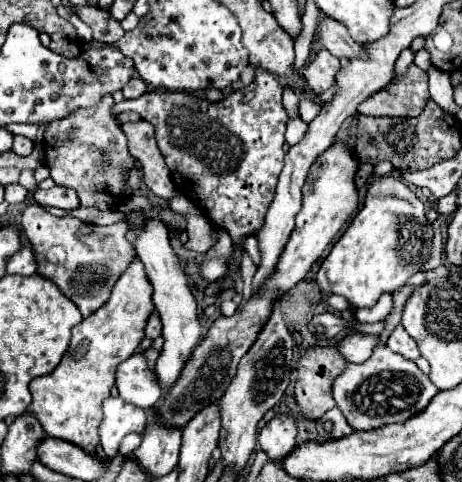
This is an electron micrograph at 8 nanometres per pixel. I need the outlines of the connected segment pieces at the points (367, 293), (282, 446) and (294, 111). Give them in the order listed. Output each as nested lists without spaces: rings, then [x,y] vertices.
[[[394,176],[378,178],[376,182],[370,184],[362,210],[354,216],[346,232],[340,236],[340,240],[332,246],[326,260],[320,264],[316,284],[320,292],[344,296],[354,308],[372,308],[384,292],[396,292],[408,282],[410,276],[422,270],[424,262],[430,258],[432,252],[432,236],[434,236],[432,222],[428,222],[424,204],[416,196],[416,192],[406,182]]]
[[[276,414],[258,434],[258,442],[270,460],[280,460],[296,446],[298,424],[292,414]]]
[[[284,86],[282,102],[284,102],[284,108],[286,108],[290,118],[298,116],[298,96],[294,94],[292,86]]]

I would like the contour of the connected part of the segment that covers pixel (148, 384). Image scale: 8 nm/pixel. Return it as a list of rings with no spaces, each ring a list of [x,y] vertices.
[[[138,352],[124,360],[116,370],[116,388],[126,402],[132,402],[138,408],[152,408],[162,390],[156,382],[156,376],[146,366],[146,358]]]

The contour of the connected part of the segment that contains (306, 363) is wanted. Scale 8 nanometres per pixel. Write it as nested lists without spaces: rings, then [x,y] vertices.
[[[336,344],[308,350],[298,360],[296,380],[296,404],[302,416],[320,418],[326,410],[334,408],[332,382],[346,368],[344,356],[336,350]]]

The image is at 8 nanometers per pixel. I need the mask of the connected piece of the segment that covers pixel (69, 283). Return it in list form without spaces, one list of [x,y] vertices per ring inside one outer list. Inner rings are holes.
[[[30,204],[22,214],[22,232],[36,254],[38,274],[50,278],[78,306],[84,318],[108,300],[116,278],[132,262],[136,252],[124,238],[128,230],[130,224],[126,220],[112,226],[100,226],[78,218],[52,216],[38,204]]]

